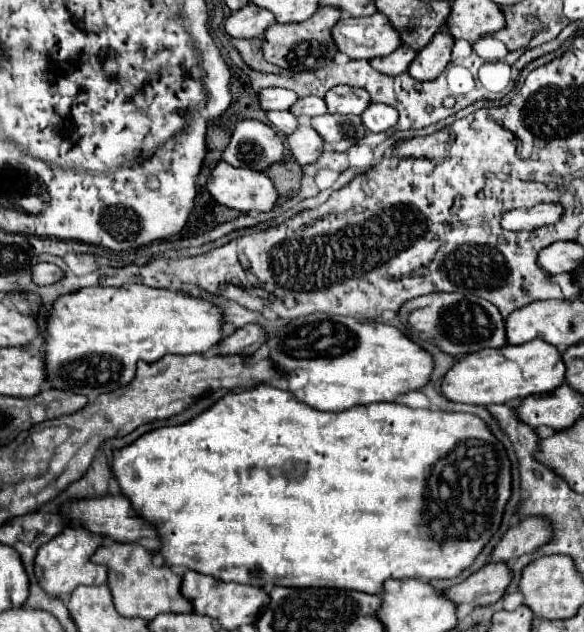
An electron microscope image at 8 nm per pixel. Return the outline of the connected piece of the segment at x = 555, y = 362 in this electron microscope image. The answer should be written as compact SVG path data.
M533 340L519 346L485 348L463 356L443 378L441 394L453 402L465 404L509 404L513 400L523 400L527 396L547 394L565 382L565 362L557 346L543 340Z

